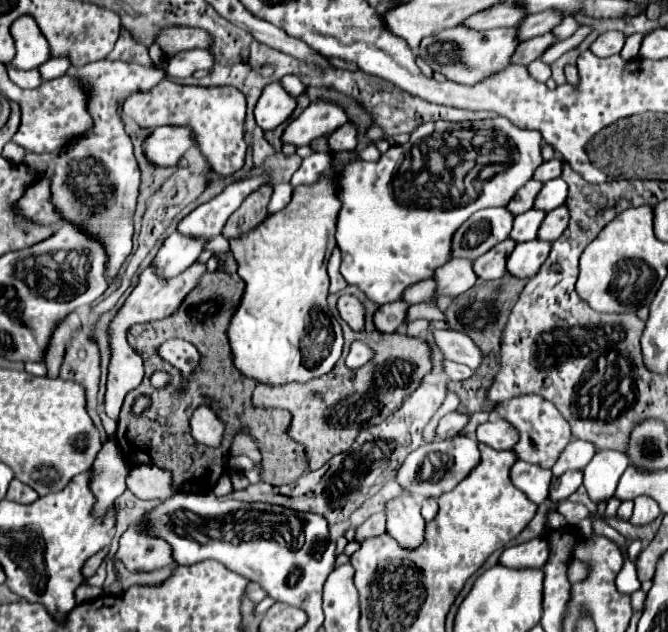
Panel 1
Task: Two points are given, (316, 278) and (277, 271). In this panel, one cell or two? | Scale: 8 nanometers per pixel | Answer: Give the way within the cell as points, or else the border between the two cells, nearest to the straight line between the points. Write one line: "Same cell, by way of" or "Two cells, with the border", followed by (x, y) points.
Same cell, by way of (295, 275)

